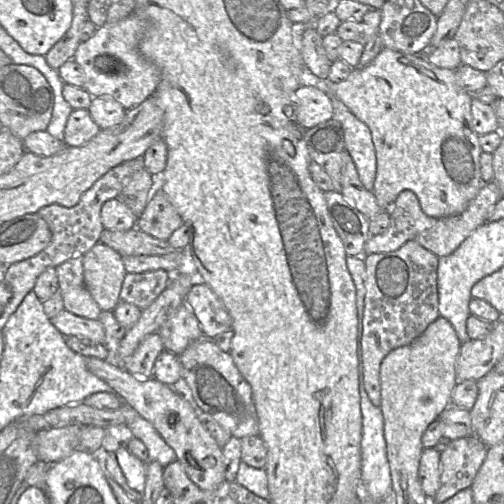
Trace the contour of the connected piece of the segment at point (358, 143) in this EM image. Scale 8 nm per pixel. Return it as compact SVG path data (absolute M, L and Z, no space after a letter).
M329 95L333 105L333 118L337 120L344 132L345 150L350 154L363 186L374 190L376 177L376 155L371 132L366 124L360 121L334 95Z

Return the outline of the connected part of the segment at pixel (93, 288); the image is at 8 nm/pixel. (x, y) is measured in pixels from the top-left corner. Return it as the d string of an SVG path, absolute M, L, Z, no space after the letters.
M98 242L83 256L85 285L102 311L114 311L126 276L122 256Z

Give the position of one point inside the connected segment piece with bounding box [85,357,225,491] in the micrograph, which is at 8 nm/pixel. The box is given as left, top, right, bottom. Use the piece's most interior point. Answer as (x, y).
(174, 418)

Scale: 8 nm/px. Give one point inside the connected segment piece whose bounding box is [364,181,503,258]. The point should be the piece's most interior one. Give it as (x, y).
(441, 236)

